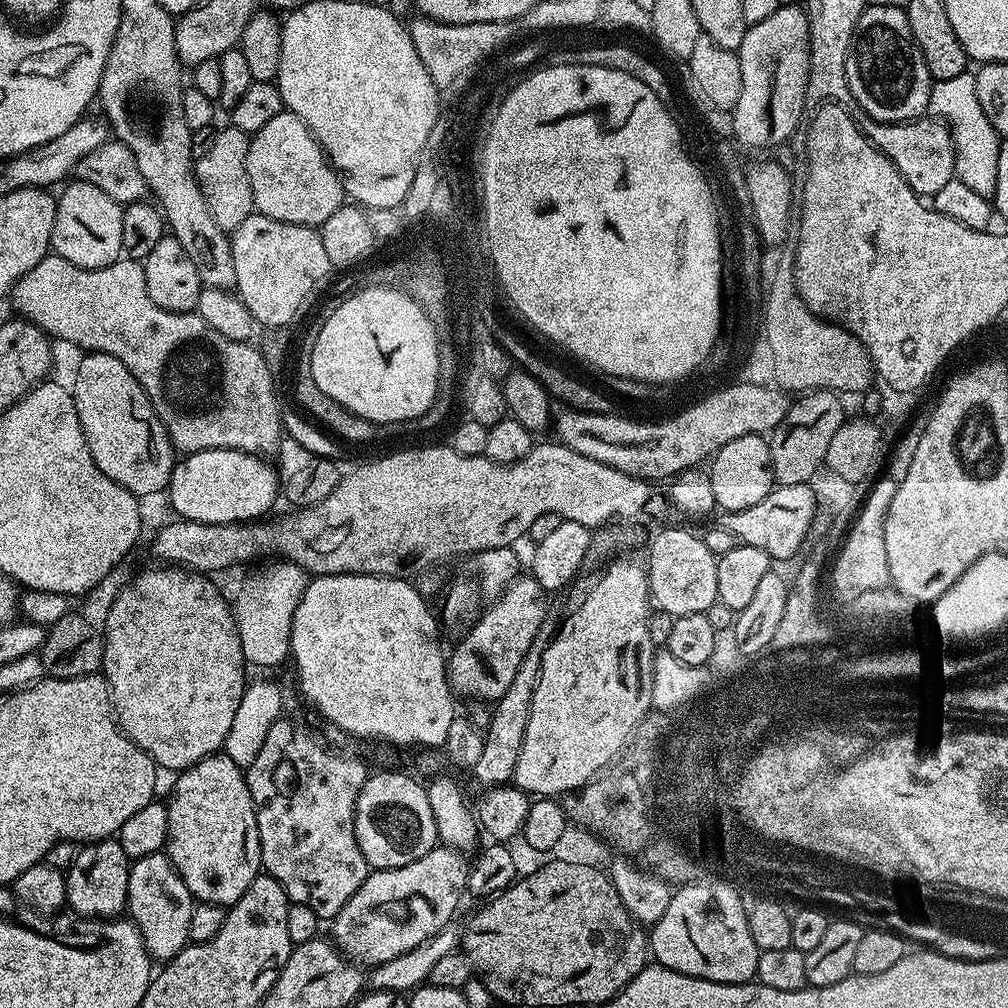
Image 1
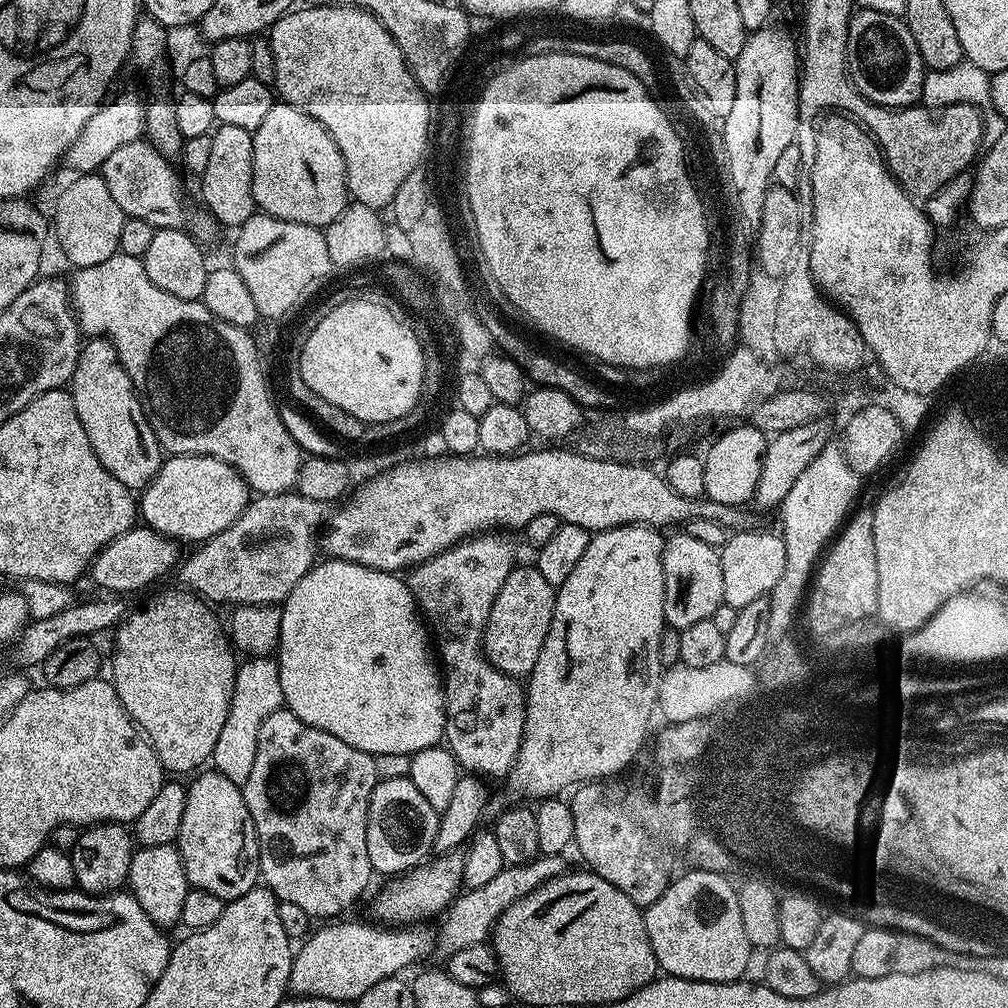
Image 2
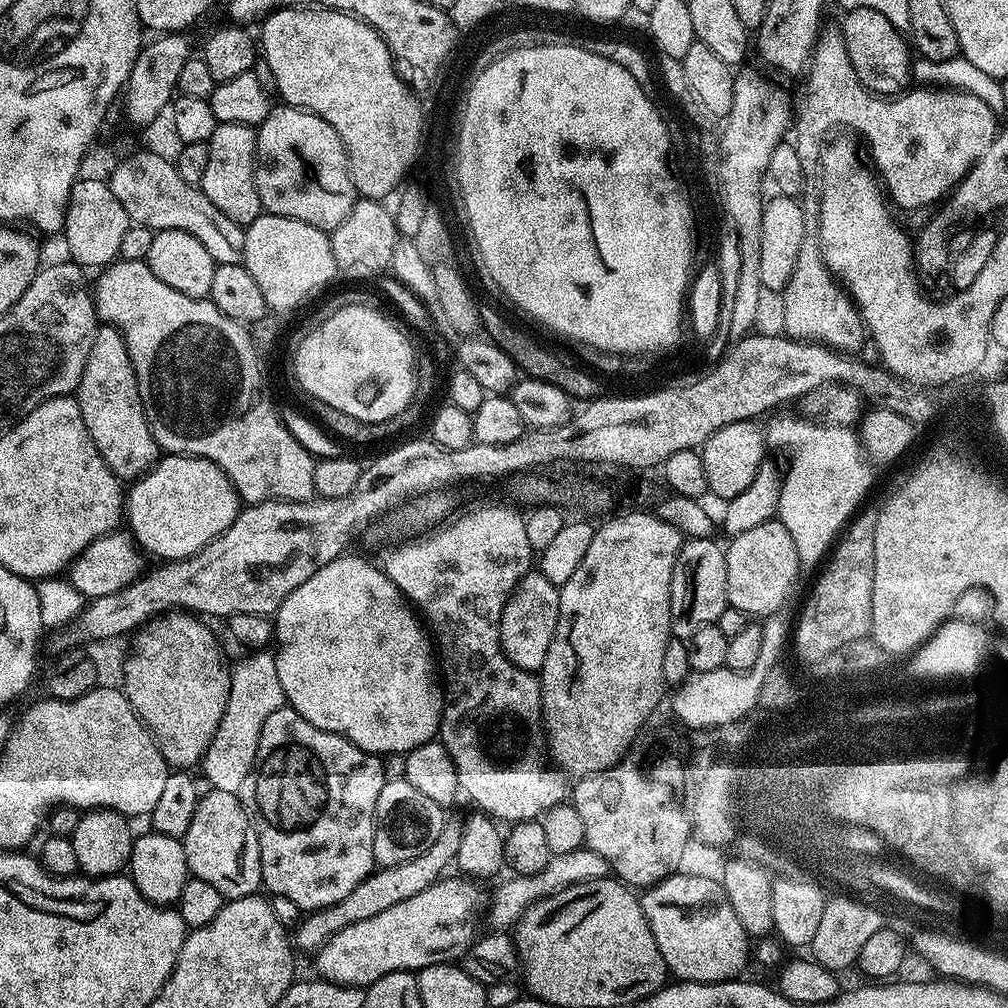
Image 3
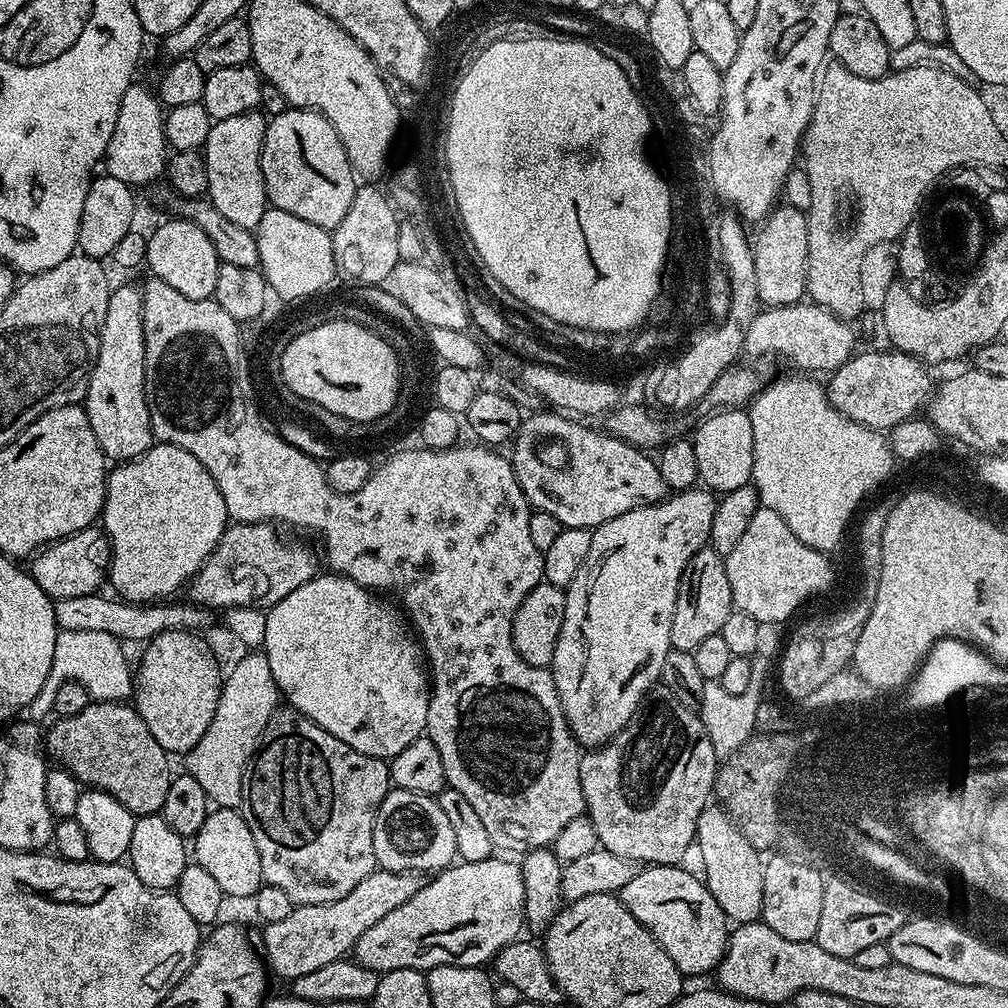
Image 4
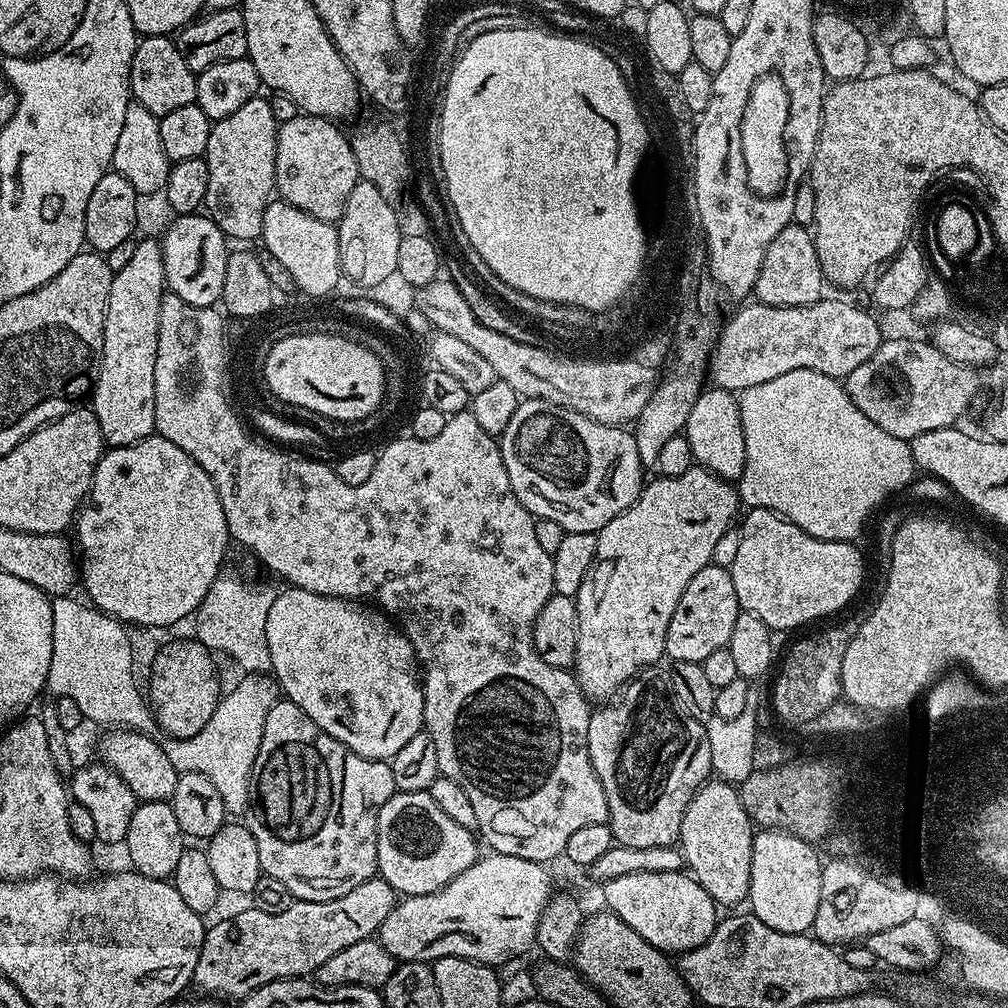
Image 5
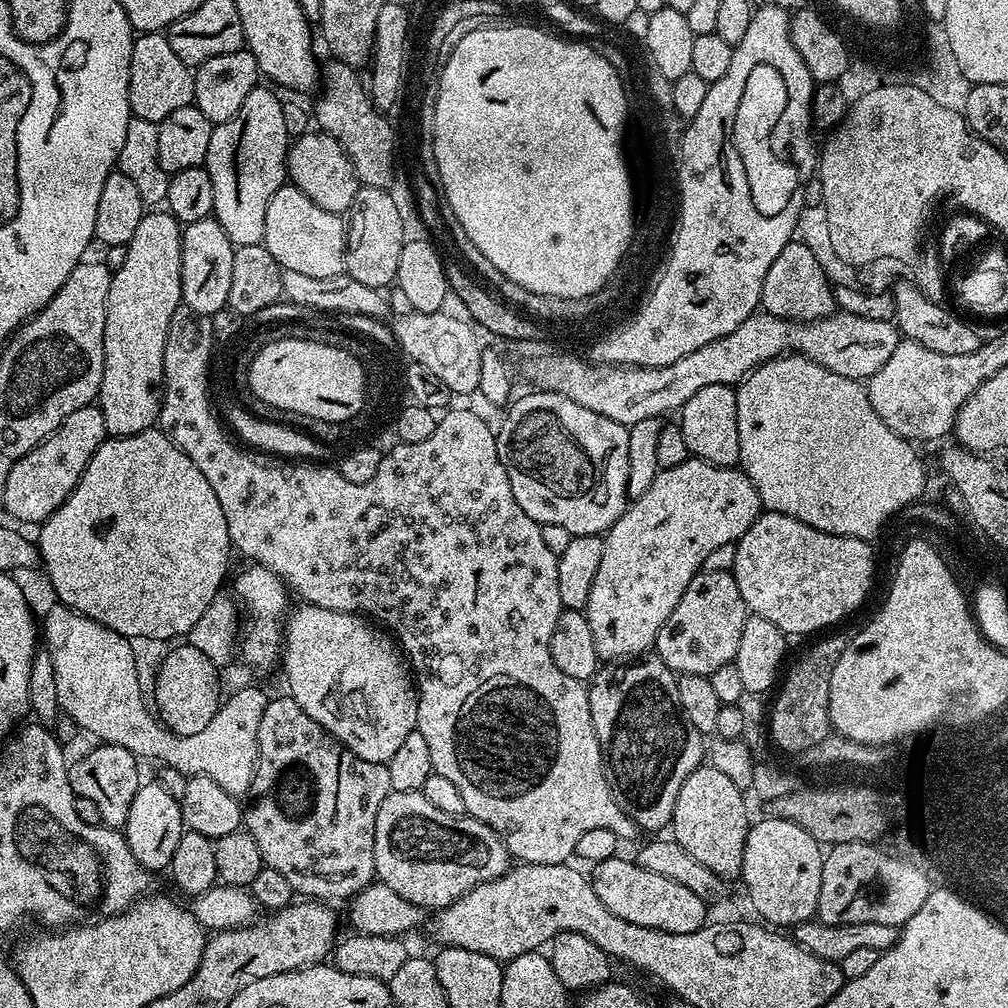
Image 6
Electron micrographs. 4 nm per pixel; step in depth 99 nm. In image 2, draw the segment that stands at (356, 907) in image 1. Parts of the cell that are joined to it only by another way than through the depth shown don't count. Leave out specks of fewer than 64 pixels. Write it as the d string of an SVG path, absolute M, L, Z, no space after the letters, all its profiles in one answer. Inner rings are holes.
M464 852L441 853L422 865L417 865L411 872L389 881L374 902L373 916L377 921L390 926L408 926L419 923L422 918L440 915L456 899L463 887Z

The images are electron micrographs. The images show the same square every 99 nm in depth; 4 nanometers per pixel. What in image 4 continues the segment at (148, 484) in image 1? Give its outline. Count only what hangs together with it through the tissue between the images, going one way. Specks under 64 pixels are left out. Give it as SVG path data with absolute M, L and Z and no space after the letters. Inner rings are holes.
M124 284L121 288L113 287L109 291L106 318L100 331L98 358L92 367L88 393L82 401L84 413L90 418L90 430L94 430L98 446L112 462L138 458L146 454L146 450L150 450L154 443L144 389L146 346L143 305L144 294L137 285L135 288L132 284Z

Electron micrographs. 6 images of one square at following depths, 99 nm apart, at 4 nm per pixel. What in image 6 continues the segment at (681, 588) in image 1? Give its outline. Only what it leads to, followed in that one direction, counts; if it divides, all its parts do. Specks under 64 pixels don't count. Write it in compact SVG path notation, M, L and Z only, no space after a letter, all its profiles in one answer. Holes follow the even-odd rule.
M701 570L686 586L686 594L678 598L674 614L658 630L654 645L655 655L680 676L698 674L710 677L714 670L733 663L738 654L738 642L742 638L742 626L749 615L742 594L738 594L738 582L731 571L706 572Z

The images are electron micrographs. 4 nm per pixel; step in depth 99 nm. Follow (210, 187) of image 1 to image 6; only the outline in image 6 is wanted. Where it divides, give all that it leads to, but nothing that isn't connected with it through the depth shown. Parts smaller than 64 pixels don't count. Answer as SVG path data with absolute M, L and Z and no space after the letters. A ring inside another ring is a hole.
M257 86L254 90L250 90L242 106L238 106L238 114L213 127L210 134L210 150L206 150L203 163L214 186L212 216L220 223L222 230L226 230L226 238L230 238L234 246L250 246L263 241L266 230L266 206L270 206L270 198L286 182L290 137L286 130L286 122L282 119L285 101L279 100L271 92L273 89L268 88Z

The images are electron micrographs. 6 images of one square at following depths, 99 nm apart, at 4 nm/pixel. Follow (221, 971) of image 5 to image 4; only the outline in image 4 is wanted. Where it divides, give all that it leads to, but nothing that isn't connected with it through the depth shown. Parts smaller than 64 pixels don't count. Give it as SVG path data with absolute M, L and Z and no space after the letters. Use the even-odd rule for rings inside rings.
M377 870L362 878L362 882L358 882L358 886L346 894L346 898L293 907L292 913L283 922L263 925L262 956L267 967L273 973L276 971L284 982L291 982L294 978L302 978L302 974L318 970L318 966L345 959L355 949L358 938L370 930L370 926L382 922L386 914L391 914L402 906L402 902L414 898L425 882L425 877L418 872Z

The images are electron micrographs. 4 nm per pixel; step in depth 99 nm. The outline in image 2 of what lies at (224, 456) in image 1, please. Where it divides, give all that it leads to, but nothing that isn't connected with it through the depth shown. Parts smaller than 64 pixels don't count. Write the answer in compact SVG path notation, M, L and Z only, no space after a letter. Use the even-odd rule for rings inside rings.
M169 455L161 463L160 473L143 489L138 512L147 527L174 541L203 542L230 527L249 503L248 484L231 464L213 456Z

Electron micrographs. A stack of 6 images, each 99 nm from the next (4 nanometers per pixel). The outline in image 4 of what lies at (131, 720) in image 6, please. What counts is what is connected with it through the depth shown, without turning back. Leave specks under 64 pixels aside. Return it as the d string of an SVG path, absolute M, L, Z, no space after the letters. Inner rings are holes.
M61 631L56 638L54 659L50 666L50 673L42 690L38 690L38 698L30 706L33 717L49 715L55 691L64 681L76 681L88 692L95 701L114 700L124 702L134 692L134 672L125 658L123 643L111 634L100 631ZM252 650L249 656L244 656L236 664L232 673L225 675L220 689L220 701L218 710L202 738L198 738L198 746L194 746L186 753L188 760L187 775L202 786L202 790L208 792L209 801L221 808L241 807L244 798L244 773L248 771L248 761L256 755L256 749L260 746L260 735L266 730L270 718L278 710L276 703L281 703L280 687L274 682L274 674L270 674L270 662L263 651Z

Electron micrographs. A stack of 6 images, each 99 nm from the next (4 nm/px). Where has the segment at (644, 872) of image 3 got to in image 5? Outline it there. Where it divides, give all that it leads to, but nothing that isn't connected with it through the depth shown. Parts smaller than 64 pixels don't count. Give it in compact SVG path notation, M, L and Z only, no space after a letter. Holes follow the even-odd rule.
M645 670L593 711L588 731L588 753L594 774L602 782L608 803L608 822L616 844L673 846L679 841L686 806L713 775L710 738L705 721L694 718L674 694L667 671Z

